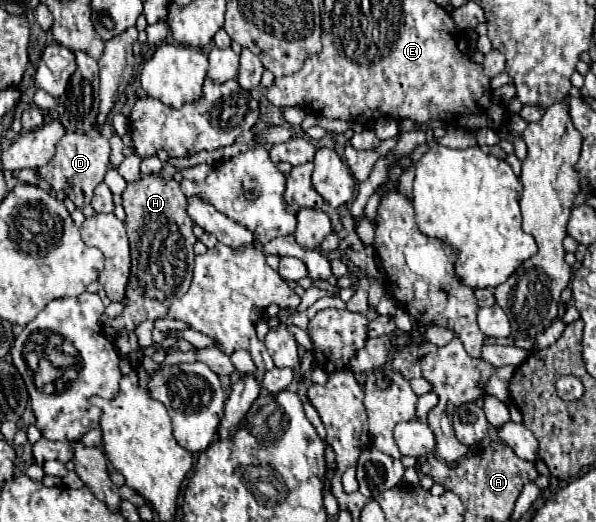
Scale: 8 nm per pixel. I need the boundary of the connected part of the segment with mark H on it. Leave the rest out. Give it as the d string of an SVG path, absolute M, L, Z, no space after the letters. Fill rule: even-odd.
M141 175L139 181L127 183L127 189L123 191L123 207L127 213L125 227L131 243L131 271L135 277L129 277L125 309L111 321L111 327L115 331L121 331L123 327L129 329L127 339L115 341L119 353L127 355L139 349L133 333L135 325L145 319L165 317L171 301L189 289L195 257L193 245L197 239L193 235L193 219L187 215L187 197L173 179L167 181L159 175Z

